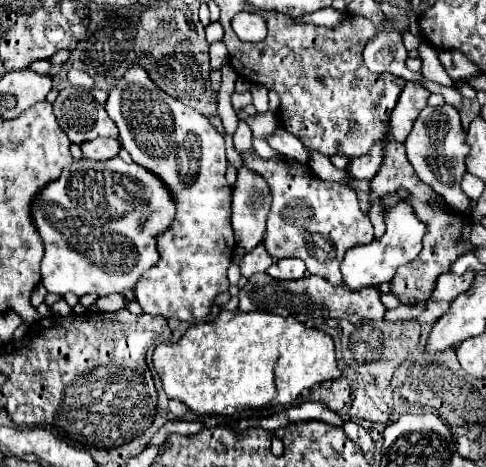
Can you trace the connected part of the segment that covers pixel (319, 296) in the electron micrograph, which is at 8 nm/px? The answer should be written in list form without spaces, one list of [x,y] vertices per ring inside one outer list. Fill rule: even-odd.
[[[267,273],[251,275],[247,285],[239,291],[239,311],[269,311],[281,317],[295,317],[305,323],[309,319],[351,319],[361,323],[367,319],[383,319],[387,307],[381,303],[381,291],[377,287],[365,287],[351,291],[349,287],[333,287],[321,277],[303,277],[297,281],[277,281]]]

